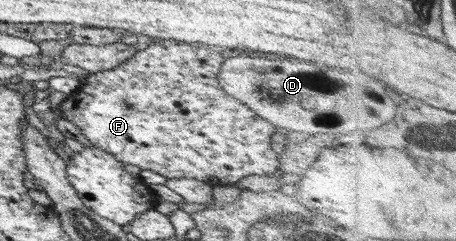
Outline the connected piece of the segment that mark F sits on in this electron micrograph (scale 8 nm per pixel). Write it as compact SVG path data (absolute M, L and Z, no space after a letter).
M164 42L148 43L144 49L137 50L133 57L118 65L115 69L98 71L87 74L80 81L80 85L65 97L58 105L60 117L71 121L77 129L83 134L83 137L91 142L97 149L110 153L117 161L122 164L135 165L140 170L151 170L166 179L191 178L200 182L209 184L235 184L241 177L247 175L274 174L277 171L277 157L275 152L270 149L271 134L277 131L277 128L267 120L257 116L249 107L239 102L239 100L223 92L217 84L215 74L219 71L224 59L219 50L209 45L186 44L185 42L167 44Z

